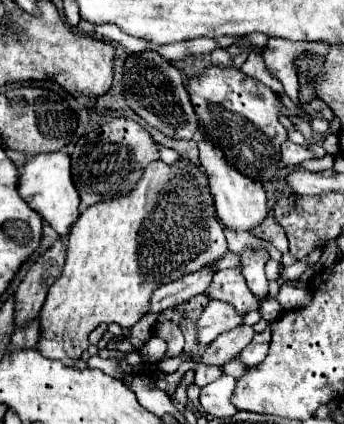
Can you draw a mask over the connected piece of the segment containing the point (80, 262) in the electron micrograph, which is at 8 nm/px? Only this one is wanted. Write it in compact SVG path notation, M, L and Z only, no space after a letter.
M182 159L176 165L162 161L150 163L136 189L126 197L96 203L82 211L68 235L66 263L60 279L48 289L48 297L40 311L40 337L36 349L48 357L76 367L80 355L88 349L88 335L102 323L118 323L130 329L148 313L152 291L172 283L204 265L216 263L226 255L226 239L222 225L216 219L208 179L200 167Z

